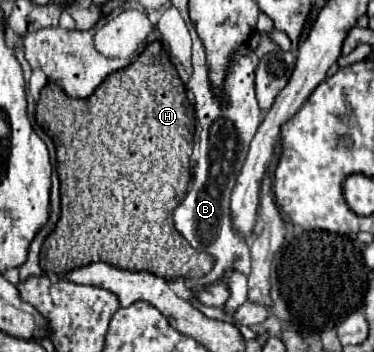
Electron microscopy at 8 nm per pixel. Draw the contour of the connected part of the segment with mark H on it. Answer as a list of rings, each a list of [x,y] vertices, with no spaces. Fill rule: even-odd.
[[[160,42],[148,44],[130,66],[110,74],[90,98],[70,98],[56,82],[48,82],[36,106],[36,122],[56,142],[56,172],[60,178],[60,220],[40,248],[44,272],[62,276],[98,260],[122,270],[144,270],[164,280],[176,280],[178,276],[198,278],[212,270],[214,256],[192,248],[172,224],[172,212],[184,200],[192,178],[190,156],[196,118],[186,98],[186,88],[164,48],[160,66]]]

